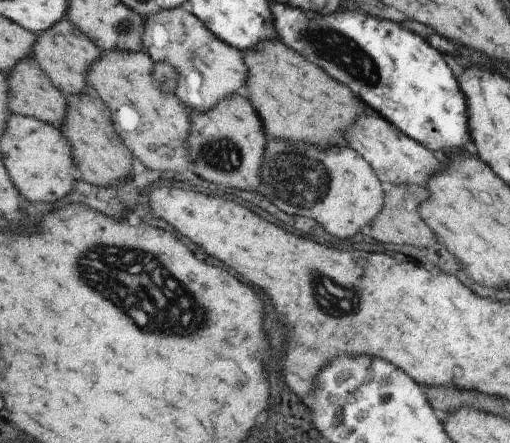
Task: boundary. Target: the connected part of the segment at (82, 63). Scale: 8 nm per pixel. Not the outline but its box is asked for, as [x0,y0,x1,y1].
[30,19,102,96]

